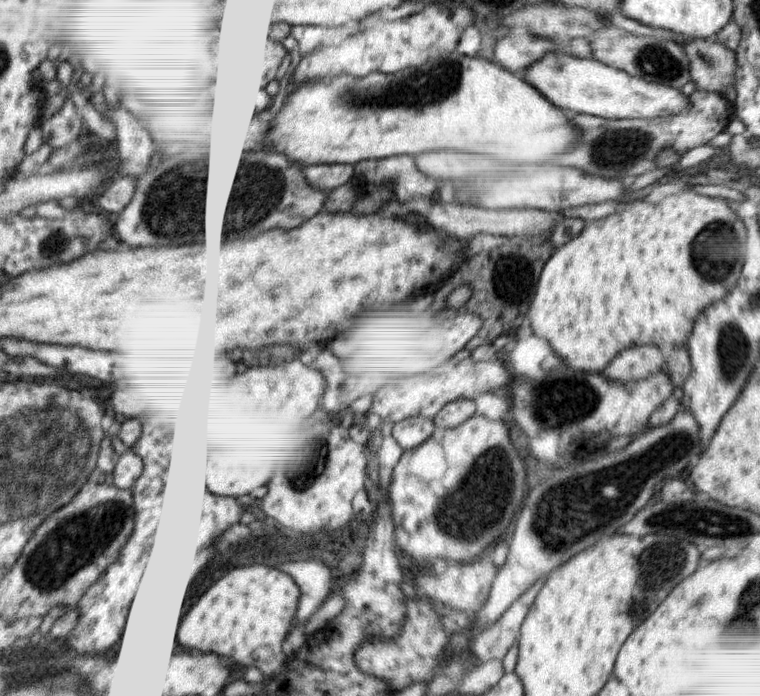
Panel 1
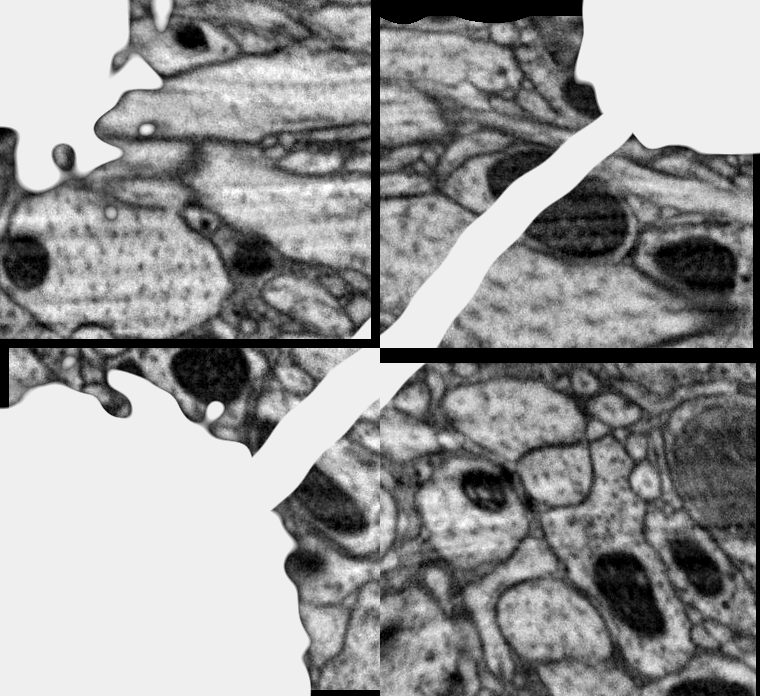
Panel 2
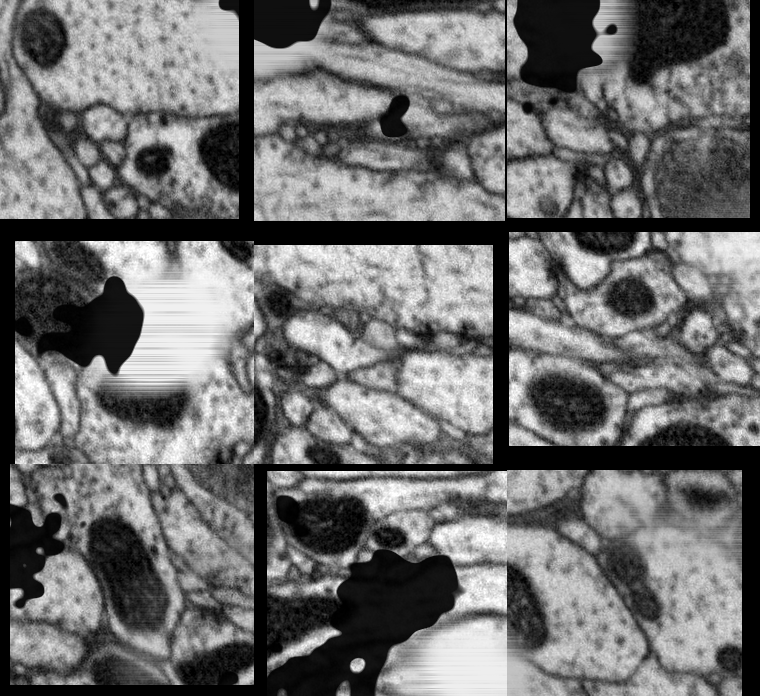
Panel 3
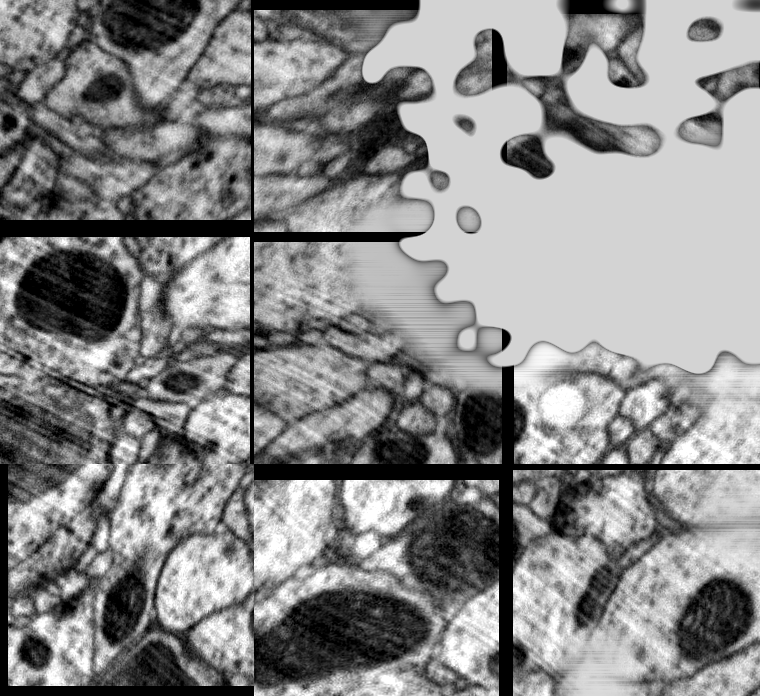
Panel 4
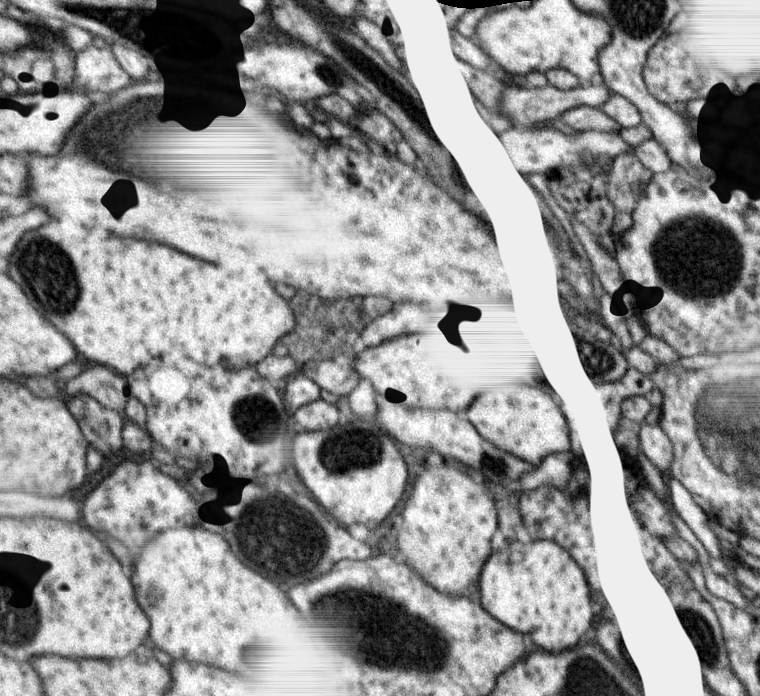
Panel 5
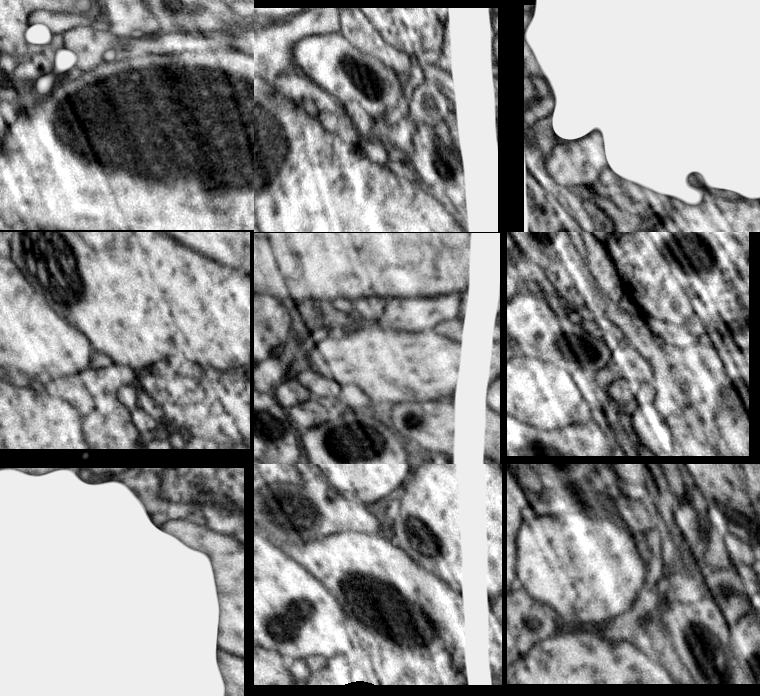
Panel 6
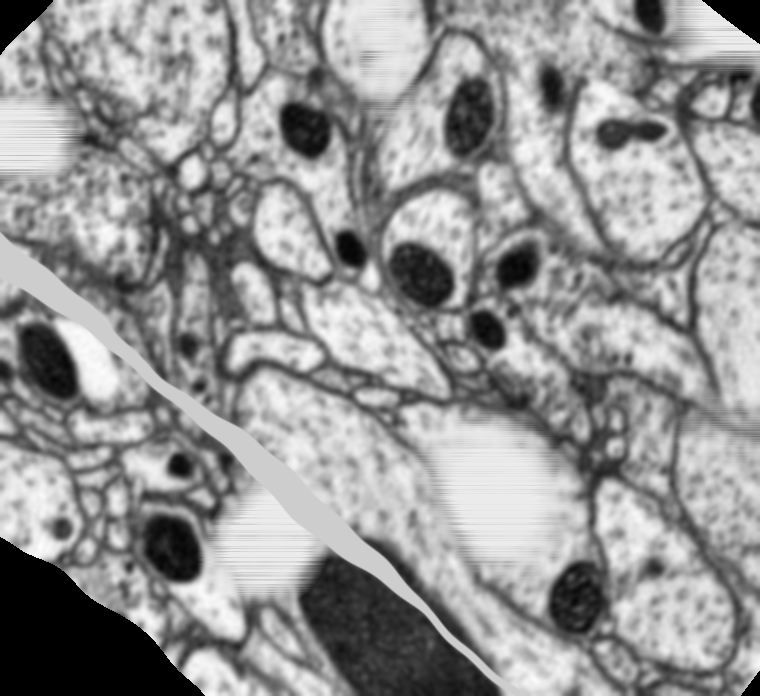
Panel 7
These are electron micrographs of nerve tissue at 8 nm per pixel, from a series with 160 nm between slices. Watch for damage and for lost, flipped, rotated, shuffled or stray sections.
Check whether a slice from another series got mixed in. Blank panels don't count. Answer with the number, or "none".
none

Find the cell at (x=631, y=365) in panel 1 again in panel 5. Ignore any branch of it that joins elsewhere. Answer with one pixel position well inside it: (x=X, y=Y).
(x=100, y=382)

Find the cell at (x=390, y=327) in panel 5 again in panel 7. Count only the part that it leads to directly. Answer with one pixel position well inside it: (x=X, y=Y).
(x=300, y=353)

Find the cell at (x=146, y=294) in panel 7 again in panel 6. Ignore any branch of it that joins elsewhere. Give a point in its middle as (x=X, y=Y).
(x=602, y=266)

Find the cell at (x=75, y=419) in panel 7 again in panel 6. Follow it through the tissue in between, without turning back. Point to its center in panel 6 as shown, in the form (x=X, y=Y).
(x=581, y=164)

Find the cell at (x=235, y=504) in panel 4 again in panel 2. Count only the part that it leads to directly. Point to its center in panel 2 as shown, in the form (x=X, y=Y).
(x=533, y=559)

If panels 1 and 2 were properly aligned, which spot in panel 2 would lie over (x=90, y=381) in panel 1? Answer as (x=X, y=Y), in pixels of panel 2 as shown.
(x=680, y=396)

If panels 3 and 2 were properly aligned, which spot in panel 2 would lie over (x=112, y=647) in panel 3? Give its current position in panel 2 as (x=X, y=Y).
(x=624, y=678)

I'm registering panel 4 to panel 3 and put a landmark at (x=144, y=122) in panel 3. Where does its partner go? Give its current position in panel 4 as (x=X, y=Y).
(x=606, y=392)

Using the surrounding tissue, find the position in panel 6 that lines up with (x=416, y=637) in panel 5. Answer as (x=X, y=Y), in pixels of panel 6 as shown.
(x=422, y=619)

